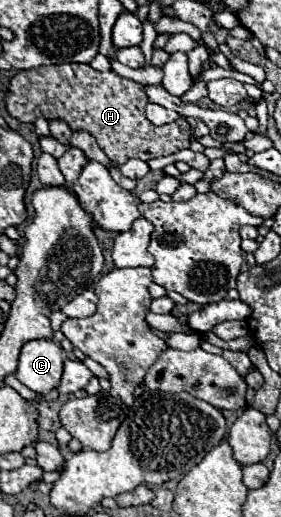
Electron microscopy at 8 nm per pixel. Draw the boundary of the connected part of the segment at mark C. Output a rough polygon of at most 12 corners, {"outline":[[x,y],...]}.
{"outline":[[54,340],[26,342],[16,378],[38,394],[56,388],[64,356]]}

